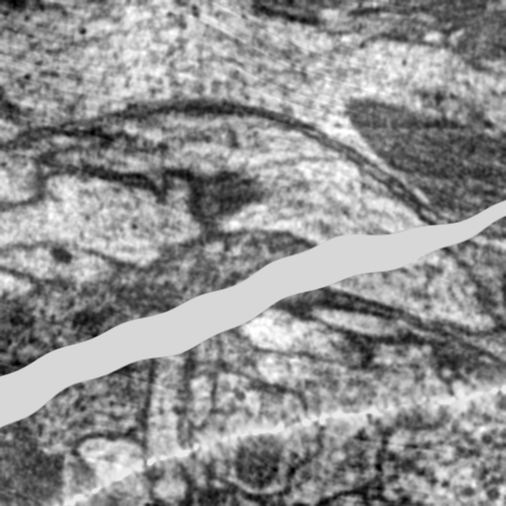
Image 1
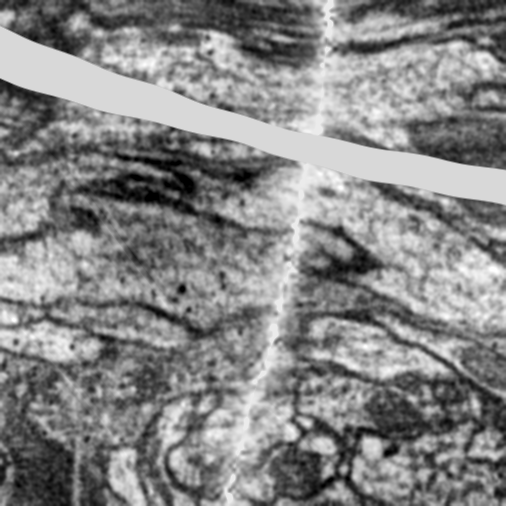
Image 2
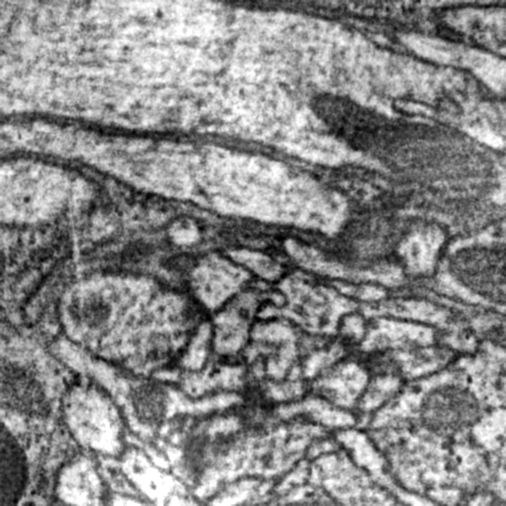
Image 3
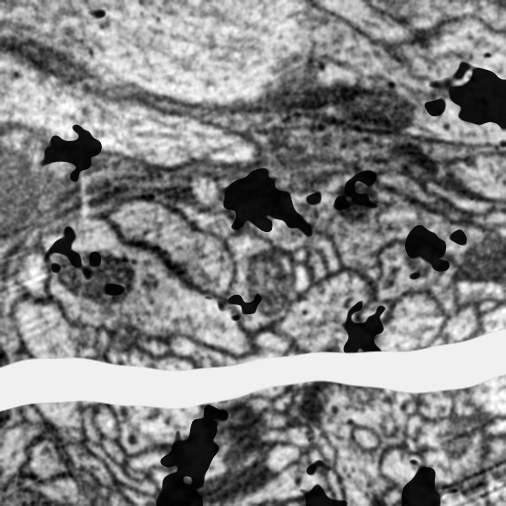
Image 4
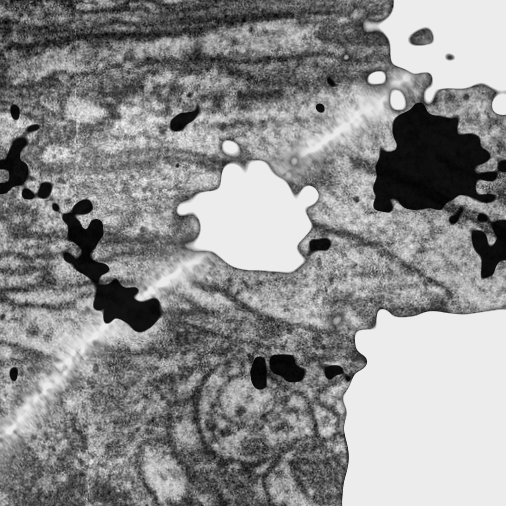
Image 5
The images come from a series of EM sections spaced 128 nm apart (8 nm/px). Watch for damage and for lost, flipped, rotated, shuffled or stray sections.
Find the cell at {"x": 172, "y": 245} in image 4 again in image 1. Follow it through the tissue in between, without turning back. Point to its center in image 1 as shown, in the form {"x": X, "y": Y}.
{"x": 274, "y": 328}

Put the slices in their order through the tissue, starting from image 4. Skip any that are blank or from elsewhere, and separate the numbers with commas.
4, 3, 1, 2, 5

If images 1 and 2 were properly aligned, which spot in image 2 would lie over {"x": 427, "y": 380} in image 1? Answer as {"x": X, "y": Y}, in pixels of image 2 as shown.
{"x": 413, "y": 365}

